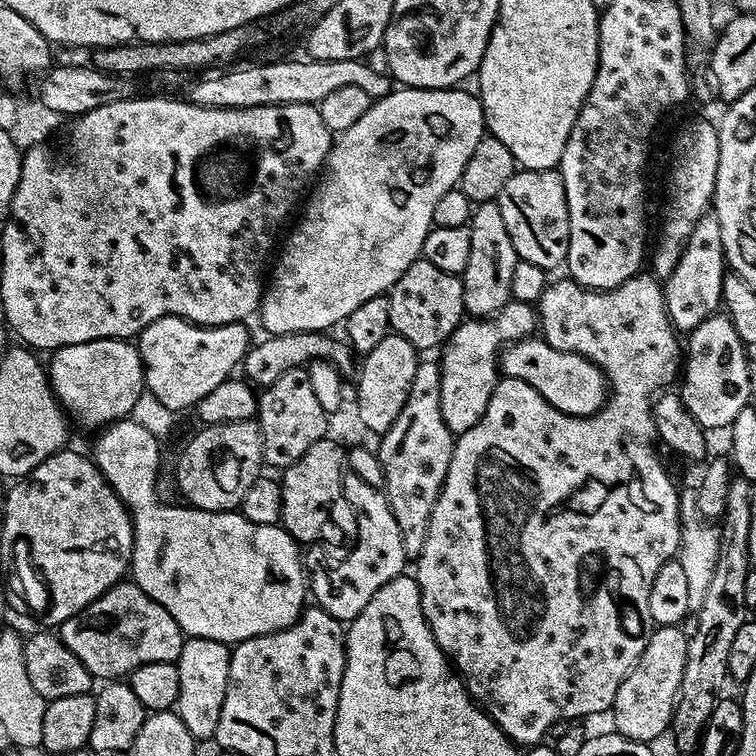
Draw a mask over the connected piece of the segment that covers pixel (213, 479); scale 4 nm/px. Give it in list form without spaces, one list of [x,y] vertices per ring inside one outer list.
[[[255,419],[242,422],[210,424],[199,429],[201,432],[180,452],[180,461],[176,464],[176,484],[193,508],[207,512],[222,512],[239,505],[241,498],[250,490],[256,477],[261,475],[264,464],[264,440],[260,436],[260,426]]]

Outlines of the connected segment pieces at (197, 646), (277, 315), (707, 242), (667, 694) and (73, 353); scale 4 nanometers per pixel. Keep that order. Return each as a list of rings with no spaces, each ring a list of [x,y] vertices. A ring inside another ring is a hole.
[[[194,636],[185,639],[181,656],[175,662],[178,670],[178,698],[174,711],[180,715],[186,730],[190,730],[197,742],[211,741],[218,730],[218,714],[222,714],[222,702],[226,698],[231,657],[229,645]]]
[[[460,86],[397,87],[388,96],[373,99],[366,114],[350,130],[333,139],[319,177],[320,185],[318,180],[311,189],[312,197],[310,192],[296,229],[289,234],[284,249],[283,244],[279,249],[280,257],[279,252],[275,257],[258,309],[265,333],[273,336],[291,332],[327,333],[335,324],[343,325],[345,318],[354,314],[362,302],[385,295],[406,274],[408,267],[421,259],[426,234],[434,227],[434,205],[442,194],[459,185],[470,154],[478,150],[478,142],[486,134],[480,97],[464,90]]]
[[[708,210],[697,218],[696,224],[689,230],[684,248],[672,275],[663,281],[664,305],[672,326],[677,333],[693,332],[706,318],[717,315],[724,298],[724,277],[726,261],[722,246],[722,226],[718,226],[715,211]]]
[[[674,624],[657,627],[646,642],[646,650],[628,672],[628,677],[618,686],[618,694],[610,709],[610,717],[621,736],[641,742],[653,742],[672,727],[672,715],[676,709],[676,695],[682,686],[682,670],[686,670],[687,631]]]
[[[95,340],[78,342],[74,346],[62,346],[51,353],[52,361],[47,361],[48,381],[52,384],[52,393],[65,413],[84,428],[103,429],[105,426],[131,417],[134,404],[146,390],[144,387],[144,367],[139,347],[135,343],[123,340]]]

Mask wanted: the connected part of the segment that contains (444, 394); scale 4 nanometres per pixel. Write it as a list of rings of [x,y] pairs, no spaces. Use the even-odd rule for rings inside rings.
[[[509,300],[492,316],[483,318],[465,318],[460,325],[452,331],[450,338],[444,341],[442,351],[438,356],[440,366],[440,401],[442,402],[442,422],[453,434],[459,434],[470,430],[486,414],[486,406],[490,406],[490,394],[494,390],[498,377],[501,375],[498,357],[509,344],[515,340],[525,340],[526,337],[533,335],[538,328],[538,312],[535,307],[526,302]]]

